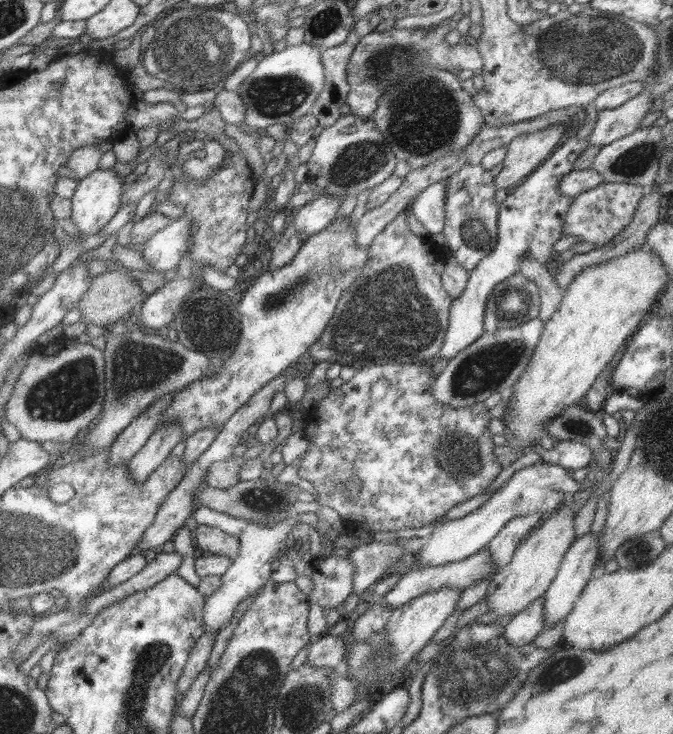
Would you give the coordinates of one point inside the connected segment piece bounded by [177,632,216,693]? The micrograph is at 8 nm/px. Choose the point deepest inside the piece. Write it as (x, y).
(196, 662)

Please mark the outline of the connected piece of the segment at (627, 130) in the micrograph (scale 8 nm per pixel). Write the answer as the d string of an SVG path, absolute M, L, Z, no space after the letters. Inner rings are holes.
M641 91L637 96L627 100L618 108L611 110L598 110L597 120L587 137L588 146L605 146L627 134L631 134L639 122L647 114L647 109L653 100L647 91Z

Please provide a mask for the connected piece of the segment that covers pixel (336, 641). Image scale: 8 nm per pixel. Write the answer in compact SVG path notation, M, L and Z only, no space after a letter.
M326 634L315 643L309 644L307 658L304 662L312 668L331 670L343 659L344 644L342 636Z

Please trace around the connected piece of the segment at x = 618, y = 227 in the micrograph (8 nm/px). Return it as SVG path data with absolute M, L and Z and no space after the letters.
M601 182L595 188L574 196L563 217L563 235L596 244L597 247L605 245L631 222L637 203L642 196L641 186L625 182Z

